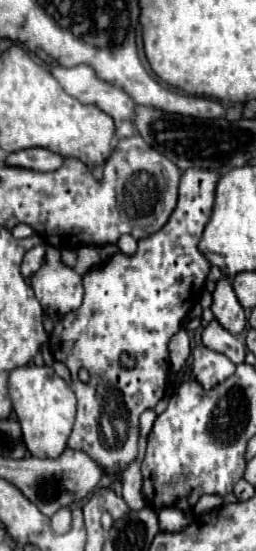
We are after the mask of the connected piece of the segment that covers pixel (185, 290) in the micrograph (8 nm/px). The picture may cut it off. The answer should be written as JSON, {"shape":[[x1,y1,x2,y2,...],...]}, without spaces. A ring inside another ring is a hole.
{"shape":[[187,169,181,175,179,203,169,223,155,235,141,239,139,249,133,257,119,253,105,267,91,269,83,277,83,285,85,285,83,305,77,311,67,313,53,327,49,335,51,353,55,359,63,361,71,371,71,389,77,395,77,419,73,425,73,433,67,439,67,447,85,451,99,465,103,465,109,475,127,467,137,457,139,417,143,411,153,409,165,395,167,377,169,377,167,343,171,335,175,335,181,329,181,321,189,313,189,309,199,301,207,273,211,269,209,261,197,251,197,243,213,209,215,183,217,183,217,173,207,169],[123,351,129,351,137,359,135,369,127,371,119,365,117,357],[81,367,87,369,91,377,87,385,83,385,77,379]]}

